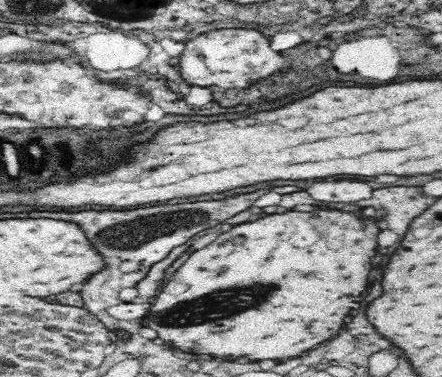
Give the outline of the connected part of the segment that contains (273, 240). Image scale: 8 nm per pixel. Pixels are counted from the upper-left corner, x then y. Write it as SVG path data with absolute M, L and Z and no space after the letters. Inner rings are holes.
M315 209L311 213L287 211L233 227L207 247L191 253L151 301L147 315L150 323L143 326L155 329L159 342L197 354L201 359L211 355L221 359L247 357L251 361L289 359L313 349L317 343L341 331L345 317L369 287L371 259L379 249L379 227L375 217L365 219L359 213L341 209ZM204 321L211 323L201 325ZM213 321L225 321L225 325L219 327Z

